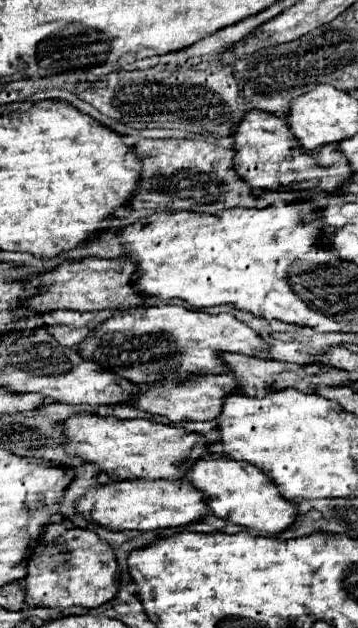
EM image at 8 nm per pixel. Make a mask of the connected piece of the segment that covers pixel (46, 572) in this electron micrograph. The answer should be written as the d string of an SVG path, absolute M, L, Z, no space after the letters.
M51 523L43 535L43 541L37 545L35 555L29 559L27 565L27 577L23 579L25 591L27 591L27 603L31 607L53 607L53 609L67 609L73 605L93 609L99 607L111 599L117 597L119 591L119 565L115 559L115 551L109 543L97 537L97 533L87 529L67 529L63 523Z

